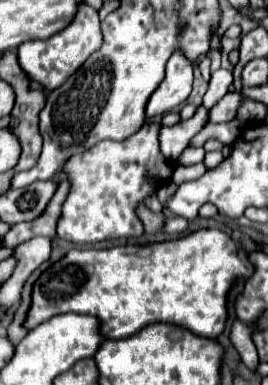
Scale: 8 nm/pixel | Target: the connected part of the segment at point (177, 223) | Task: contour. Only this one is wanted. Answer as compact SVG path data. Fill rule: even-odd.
M168 217L164 221L163 231L165 233L181 233L189 226L189 222L180 217Z

